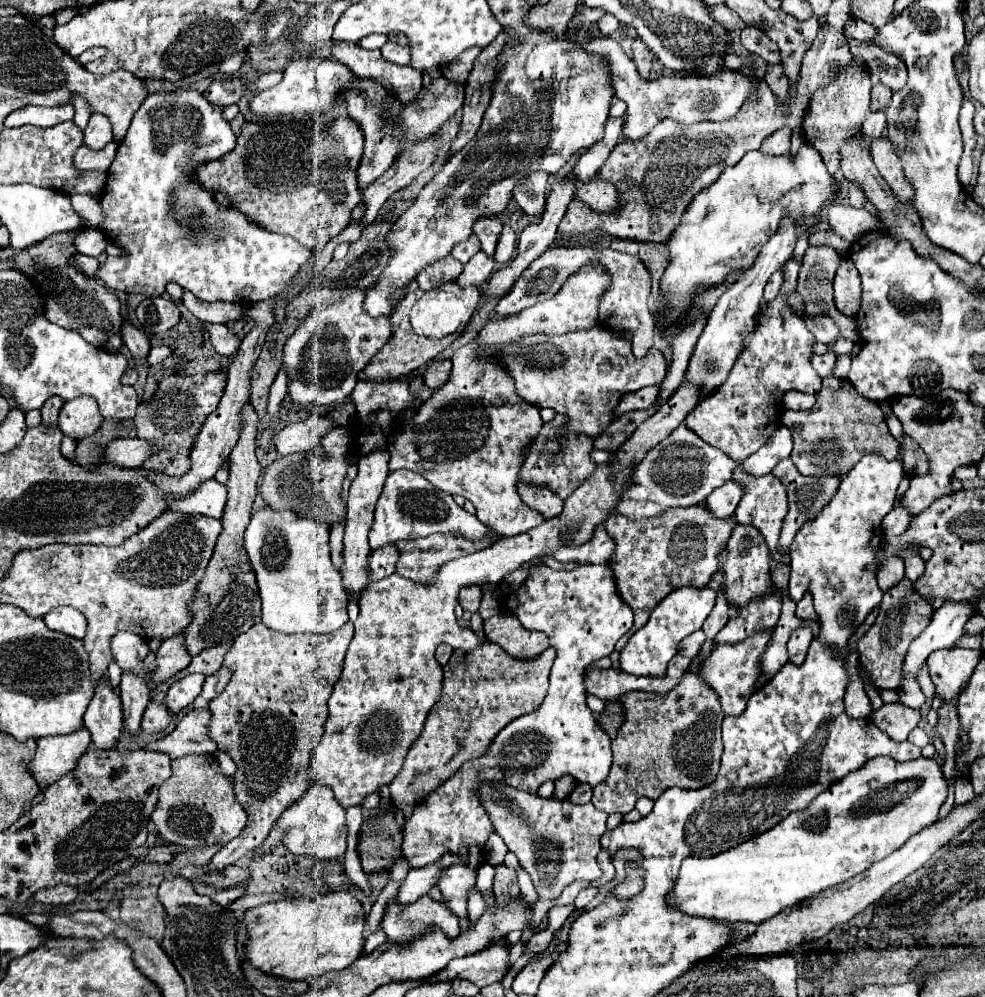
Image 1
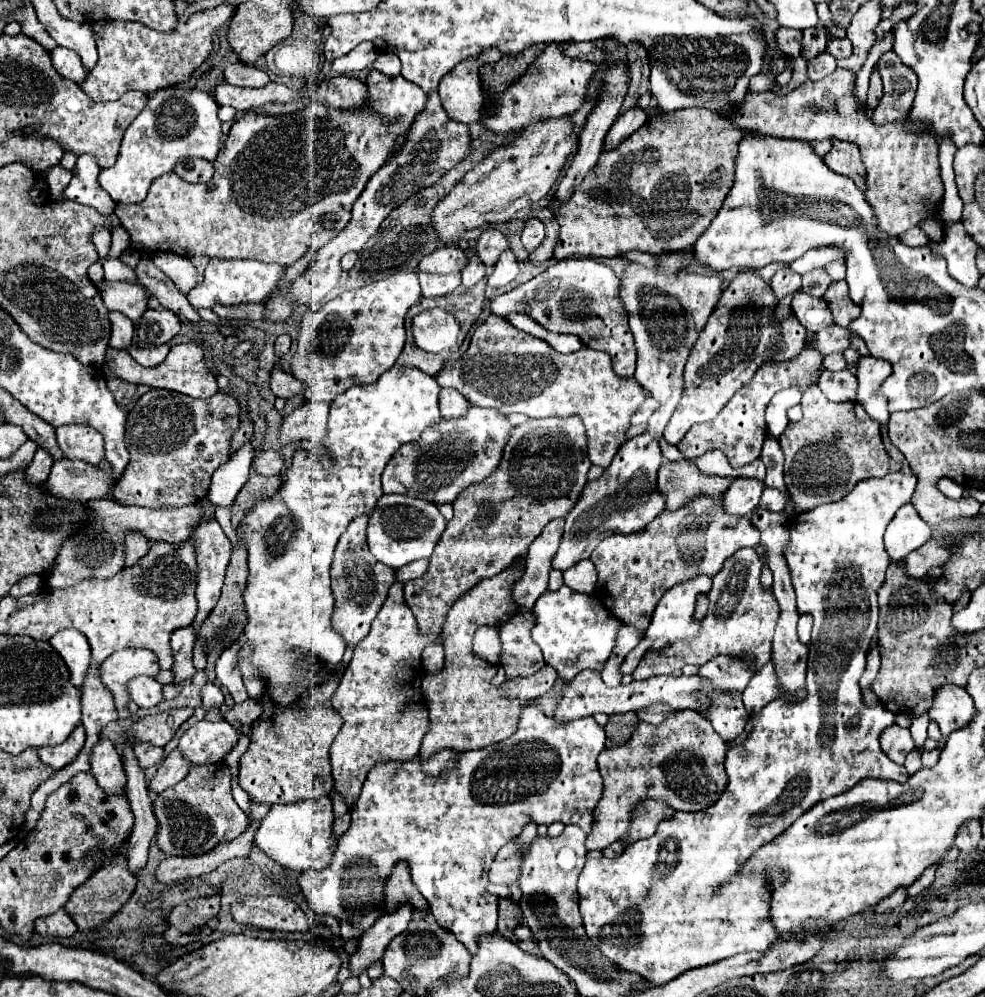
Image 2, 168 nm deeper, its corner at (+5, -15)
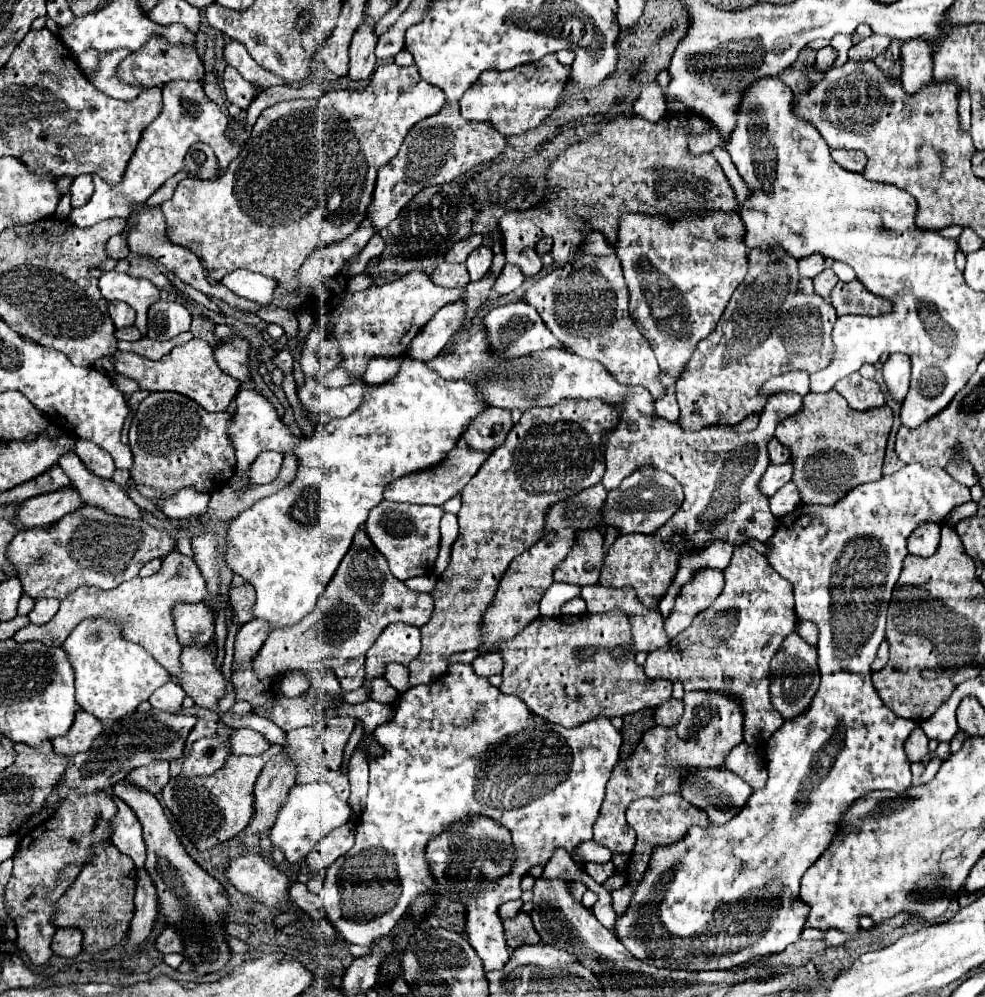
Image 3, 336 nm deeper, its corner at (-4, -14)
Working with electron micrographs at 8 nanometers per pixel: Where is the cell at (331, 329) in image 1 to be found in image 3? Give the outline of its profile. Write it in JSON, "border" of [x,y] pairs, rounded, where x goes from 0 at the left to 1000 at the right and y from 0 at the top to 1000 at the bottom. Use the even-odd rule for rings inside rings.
{"border":[[[418,271],[396,285],[380,285],[370,293],[347,293],[341,311],[335,315],[337,331],[345,343],[345,369],[361,383],[370,381],[370,373],[380,359],[406,359],[416,351],[416,343],[437,323],[443,311],[461,303],[469,291],[441,287],[432,273]]]}

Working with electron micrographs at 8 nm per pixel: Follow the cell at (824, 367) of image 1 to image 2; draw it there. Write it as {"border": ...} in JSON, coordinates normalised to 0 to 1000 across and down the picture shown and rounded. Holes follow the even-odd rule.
{"border":[[[836,372],[829,386],[838,394],[840,400],[848,404],[858,404],[858,402],[868,402],[870,396],[870,378],[864,372]]]}

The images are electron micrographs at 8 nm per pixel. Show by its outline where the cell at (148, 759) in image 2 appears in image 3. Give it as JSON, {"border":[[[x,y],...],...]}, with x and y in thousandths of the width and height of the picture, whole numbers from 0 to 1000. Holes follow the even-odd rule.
{"border":[[[158,762],[158,764],[152,764],[150,768],[136,770],[128,780],[132,780],[132,784],[144,788],[146,792],[152,792],[154,796],[158,796],[173,782],[173,772],[171,770],[173,770],[171,762]]]}

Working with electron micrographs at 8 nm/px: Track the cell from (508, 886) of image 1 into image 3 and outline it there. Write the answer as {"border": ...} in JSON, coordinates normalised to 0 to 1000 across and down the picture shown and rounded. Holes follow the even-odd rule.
{"border":[[[528,915],[520,923],[514,925],[514,945],[516,949],[530,949],[530,947],[544,947],[548,941],[540,929],[536,917]]]}

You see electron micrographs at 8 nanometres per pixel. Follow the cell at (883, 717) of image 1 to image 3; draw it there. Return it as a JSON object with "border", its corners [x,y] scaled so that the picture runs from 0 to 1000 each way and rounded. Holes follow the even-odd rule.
{"border":[[[928,730],[928,734],[918,744],[918,754],[924,764],[934,764],[942,758],[942,738],[936,730]]]}

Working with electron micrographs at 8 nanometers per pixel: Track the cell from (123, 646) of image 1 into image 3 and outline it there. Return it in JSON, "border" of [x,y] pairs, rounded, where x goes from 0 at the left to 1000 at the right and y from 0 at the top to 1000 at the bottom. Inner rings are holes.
{"border":[[[171,684],[166,688],[162,688],[160,692],[154,694],[154,698],[150,700],[150,704],[154,706],[154,710],[158,712],[166,712],[166,714],[181,714],[185,710],[185,702],[187,702],[189,694],[177,686]]]}

